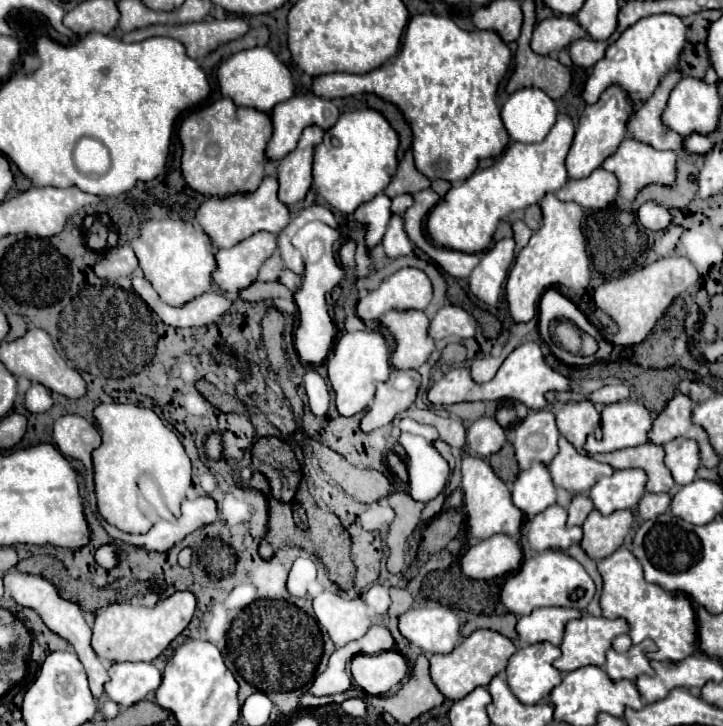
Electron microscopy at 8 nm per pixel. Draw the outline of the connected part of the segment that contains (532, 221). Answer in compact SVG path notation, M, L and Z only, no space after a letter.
M532 205L526 209L526 217L524 217L524 223L536 231L536 227L540 227L540 207L538 205Z

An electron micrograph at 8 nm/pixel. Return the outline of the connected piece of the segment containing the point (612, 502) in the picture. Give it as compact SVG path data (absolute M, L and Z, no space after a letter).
M640 469L614 471L610 477L598 479L590 487L588 497L602 515L610 515L612 511L630 509L638 505L644 495L644 483L646 473Z

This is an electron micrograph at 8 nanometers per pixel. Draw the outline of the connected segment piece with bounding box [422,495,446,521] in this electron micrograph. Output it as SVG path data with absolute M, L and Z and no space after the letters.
M438 495L436 499L432 499L432 501L428 501L426 505L424 505L424 509L422 509L422 519L424 521L430 521L430 517L432 515L438 515L440 511L442 511L442 507L444 507L444 495Z

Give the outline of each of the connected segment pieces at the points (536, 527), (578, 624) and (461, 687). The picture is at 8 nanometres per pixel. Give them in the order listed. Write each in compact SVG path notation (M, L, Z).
M550 505L528 523L528 543L534 551L566 551L570 545L580 543L580 539L582 529L566 527L566 509L560 505Z
M582 615L580 619L568 621L564 627L564 639L560 645L560 659L554 661L554 667L562 673L586 667L586 665L604 665L604 655L612 645L612 639L628 633L628 623L624 619L606 619L606 617L592 617L592 615Z
M478 629L472 635L468 635L452 653L430 655L428 657L430 675L444 697L458 701L464 695L468 695L472 689L486 687L492 681L492 677L496 677L500 671L504 671L508 665L508 659L514 655L514 651L516 651L516 647L508 637L504 637L496 631Z

